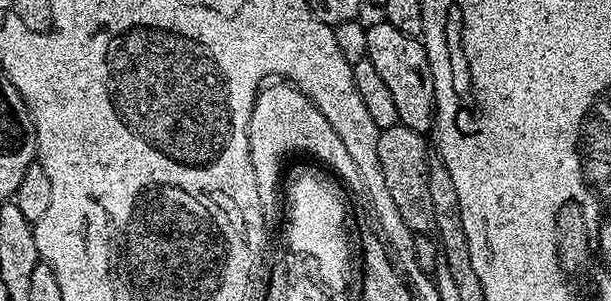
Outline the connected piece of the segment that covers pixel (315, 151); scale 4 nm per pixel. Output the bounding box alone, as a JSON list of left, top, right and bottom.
[248,82,362,230]

